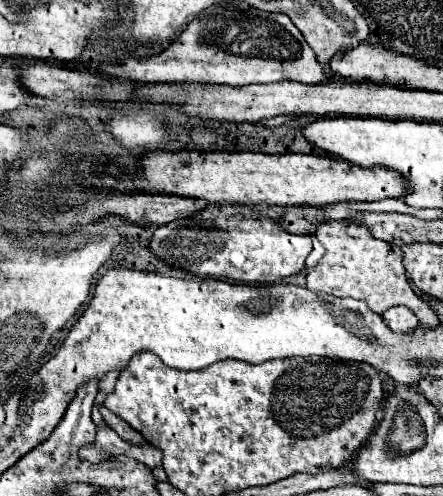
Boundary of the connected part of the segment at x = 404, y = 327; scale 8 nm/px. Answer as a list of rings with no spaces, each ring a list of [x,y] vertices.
[[[390,307],[388,311],[384,311],[384,323],[388,323],[388,327],[392,327],[394,331],[412,331],[412,327],[418,325],[416,315],[408,309],[408,307]]]

